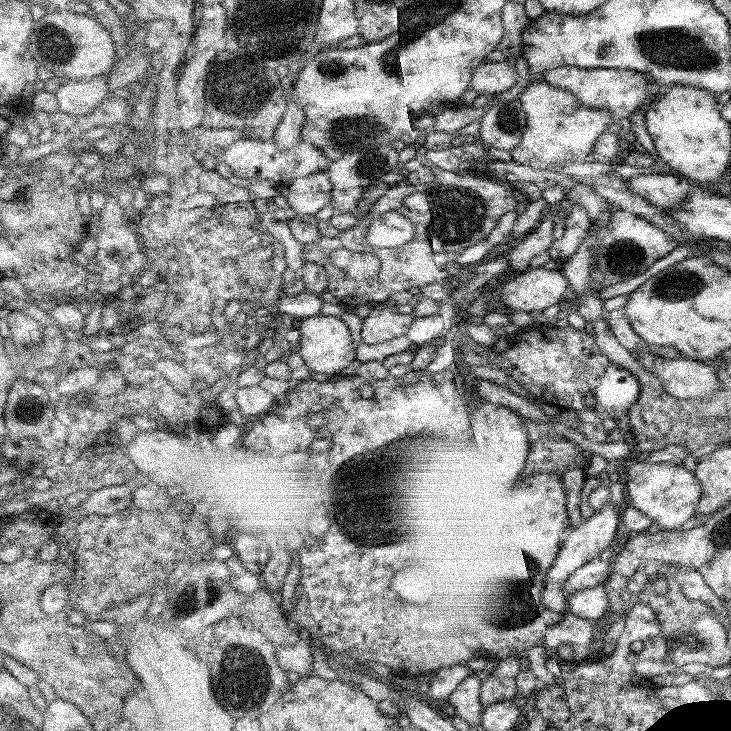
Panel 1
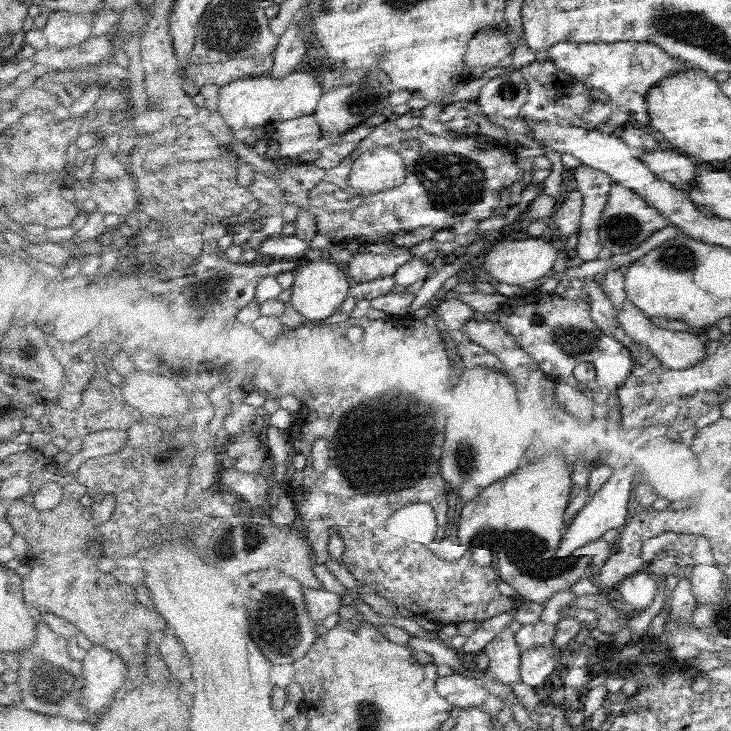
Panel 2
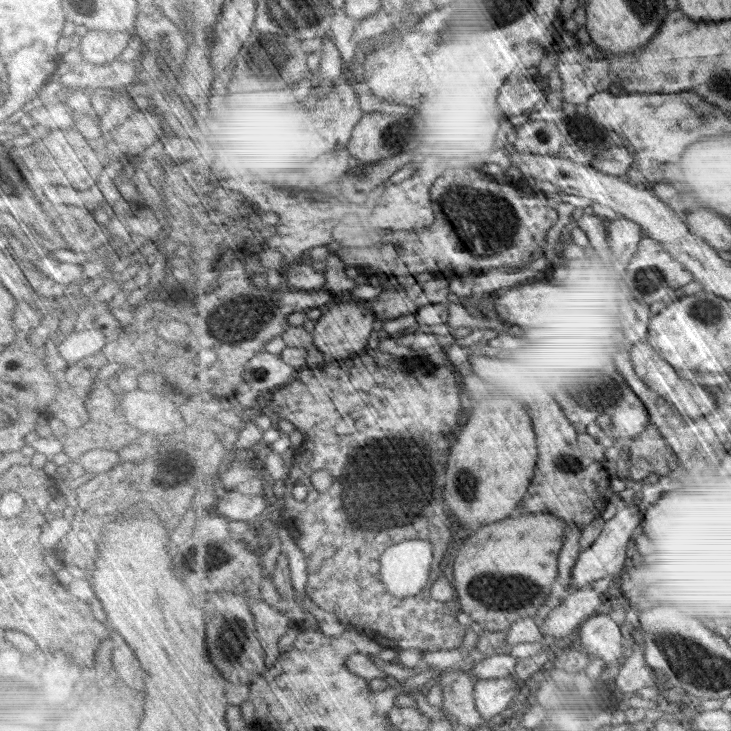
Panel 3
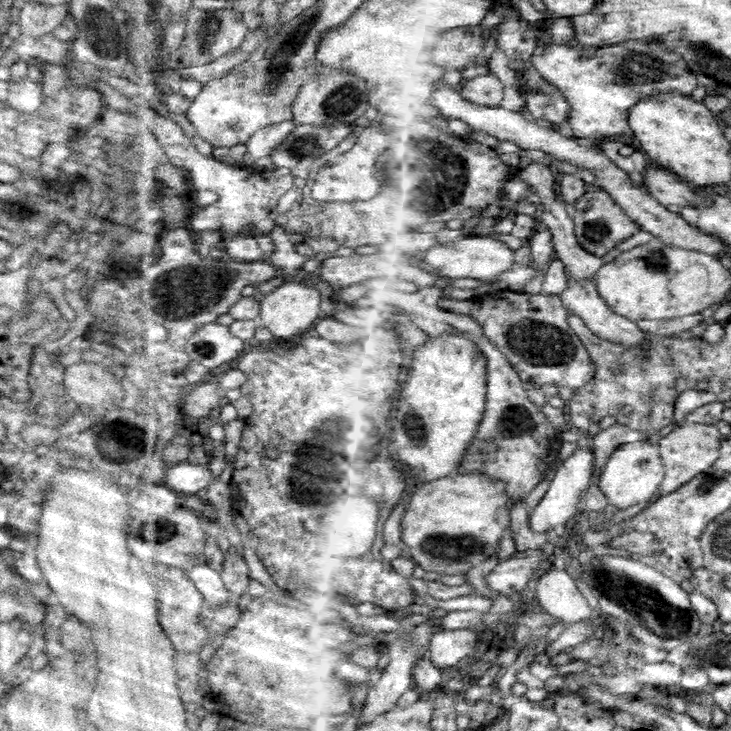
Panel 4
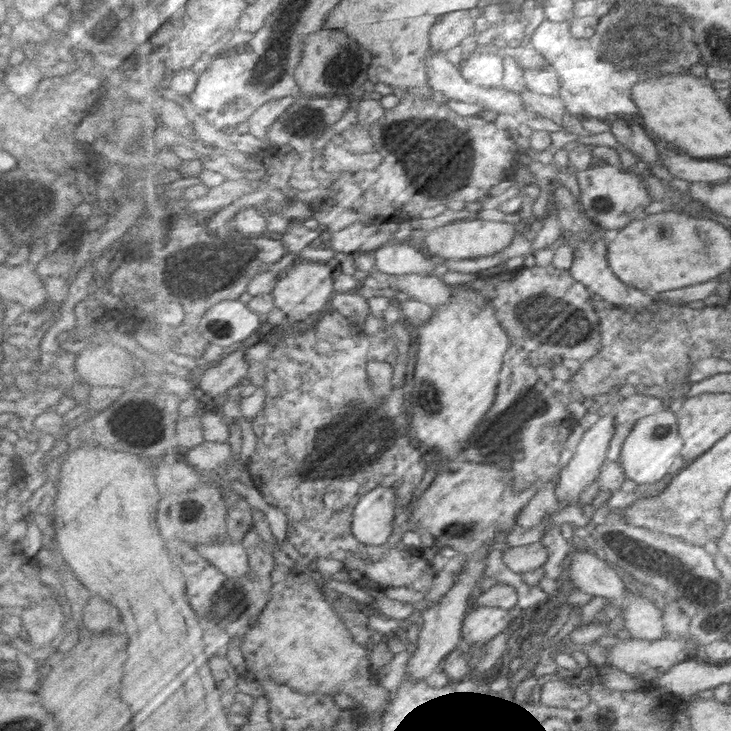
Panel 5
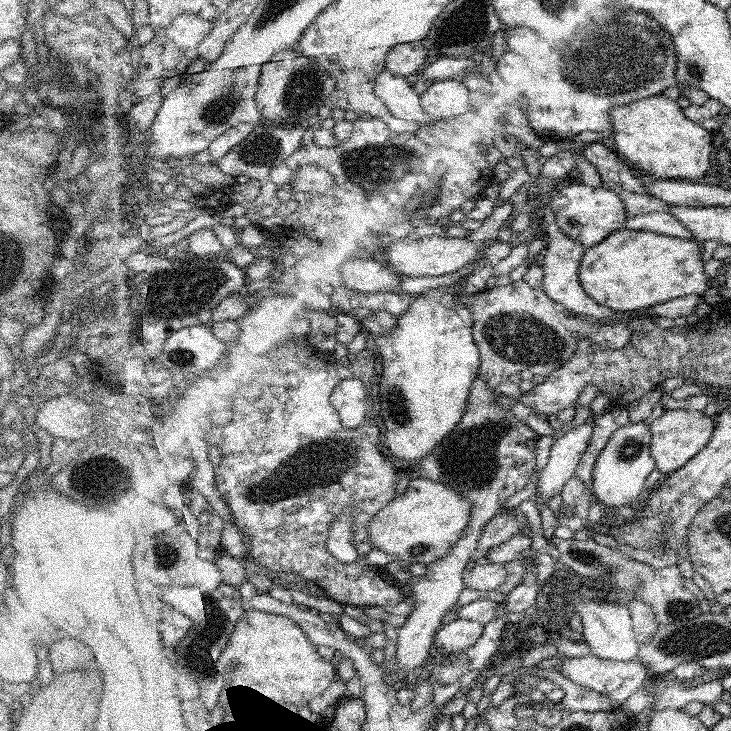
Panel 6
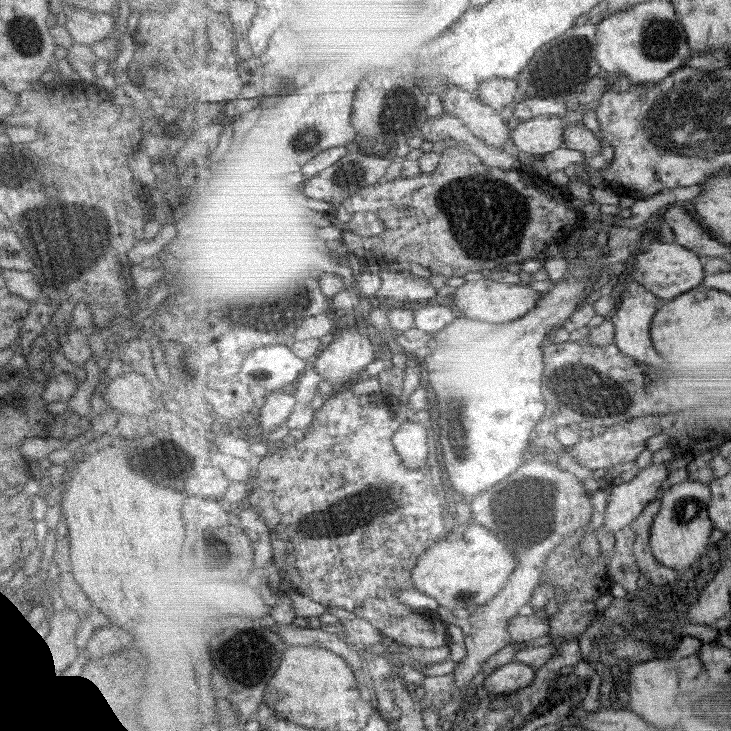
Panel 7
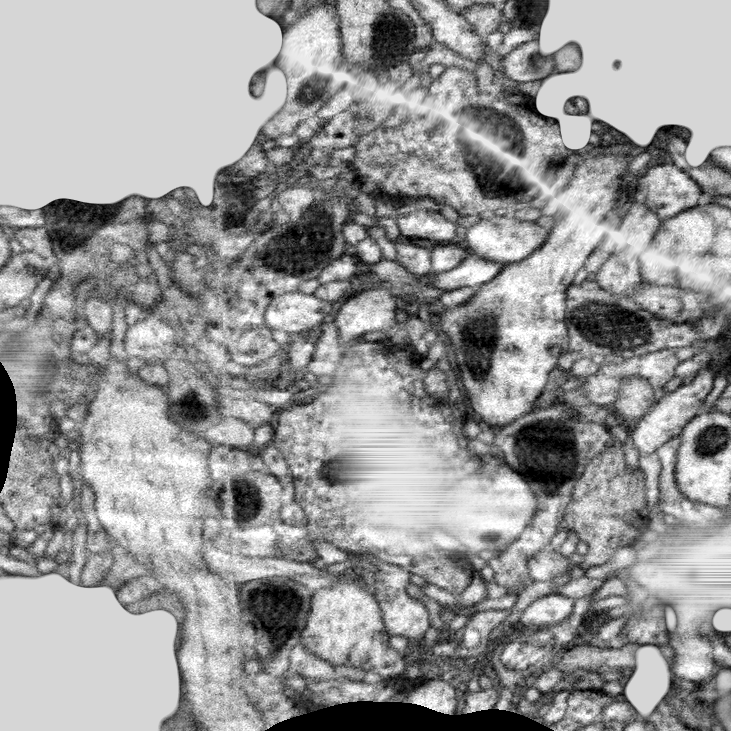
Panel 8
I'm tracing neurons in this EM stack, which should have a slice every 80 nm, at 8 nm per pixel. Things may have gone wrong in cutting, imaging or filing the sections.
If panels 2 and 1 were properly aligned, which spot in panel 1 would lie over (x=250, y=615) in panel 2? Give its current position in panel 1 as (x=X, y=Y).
(x=213, y=667)

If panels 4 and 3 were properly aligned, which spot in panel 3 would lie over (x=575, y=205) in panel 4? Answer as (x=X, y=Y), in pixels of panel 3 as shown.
(x=628, y=253)

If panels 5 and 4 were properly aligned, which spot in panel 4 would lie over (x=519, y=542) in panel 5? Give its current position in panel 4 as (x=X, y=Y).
(x=494, y=563)

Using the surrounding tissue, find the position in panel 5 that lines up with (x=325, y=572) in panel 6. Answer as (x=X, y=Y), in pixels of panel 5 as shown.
(x=354, y=555)

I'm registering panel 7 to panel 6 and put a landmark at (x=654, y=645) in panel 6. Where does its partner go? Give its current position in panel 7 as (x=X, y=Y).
(x=699, y=706)

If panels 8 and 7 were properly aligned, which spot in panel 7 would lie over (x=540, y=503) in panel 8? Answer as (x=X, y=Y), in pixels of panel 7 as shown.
(x=510, y=566)

